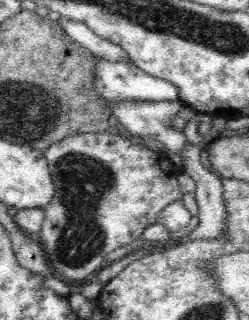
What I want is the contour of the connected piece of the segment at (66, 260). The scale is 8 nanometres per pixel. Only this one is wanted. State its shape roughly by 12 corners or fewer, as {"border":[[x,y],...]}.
{"border":[[115,130],[45,149],[37,239],[78,281],[182,198],[184,168]]}

